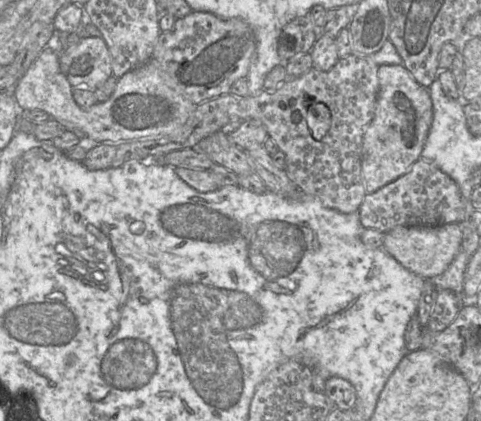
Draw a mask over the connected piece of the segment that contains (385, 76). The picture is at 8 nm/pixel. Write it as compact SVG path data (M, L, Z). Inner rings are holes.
M404 65L378 67L379 90L373 119L362 142L362 177L367 193L372 193L406 174L419 160L433 120L428 89L418 84Z

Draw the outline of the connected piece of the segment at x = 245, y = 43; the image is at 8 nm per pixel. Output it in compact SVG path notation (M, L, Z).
M192 11L176 19L170 30L160 31L149 61L169 74L175 83L175 90L199 105L228 94L236 80L247 77L256 47L256 36L246 21L239 18L223 19L210 12Z

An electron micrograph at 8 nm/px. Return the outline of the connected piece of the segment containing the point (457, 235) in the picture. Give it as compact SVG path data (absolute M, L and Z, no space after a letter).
M461 224L399 226L385 233L383 251L407 270L424 279L440 276L461 250Z

